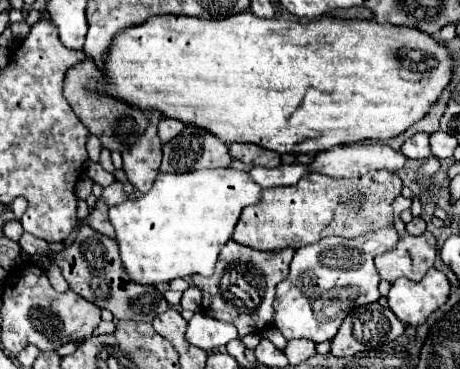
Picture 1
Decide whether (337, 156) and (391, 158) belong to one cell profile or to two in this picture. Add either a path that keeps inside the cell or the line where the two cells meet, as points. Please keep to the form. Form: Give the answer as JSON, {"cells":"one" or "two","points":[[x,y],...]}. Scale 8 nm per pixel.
{"cells":"one","points":[[364,156]]}

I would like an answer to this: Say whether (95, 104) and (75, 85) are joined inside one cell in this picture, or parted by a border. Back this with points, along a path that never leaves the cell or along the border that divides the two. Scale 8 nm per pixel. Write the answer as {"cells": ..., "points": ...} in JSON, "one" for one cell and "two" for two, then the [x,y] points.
{"cells":"one","points":[[83,99]]}

